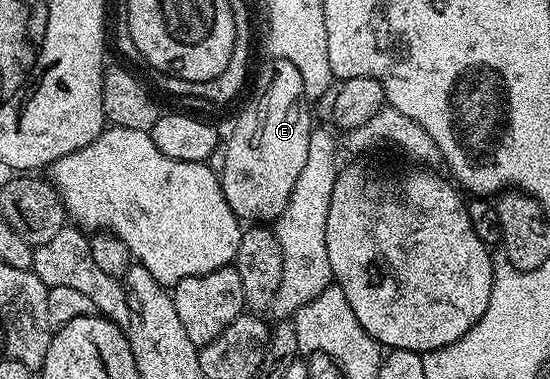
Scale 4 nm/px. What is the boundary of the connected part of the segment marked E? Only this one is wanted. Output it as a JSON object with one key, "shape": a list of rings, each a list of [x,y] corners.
{"shape":[[[273,58],[269,62],[270,64],[262,66],[261,73],[257,76],[257,89],[229,136],[229,145],[225,148],[225,165],[219,168],[223,194],[231,210],[242,222],[277,221],[291,198],[291,190],[295,190],[295,181],[299,174],[303,174],[303,162],[307,162],[311,108],[307,103],[303,78],[300,77],[299,70],[287,60]]]}

